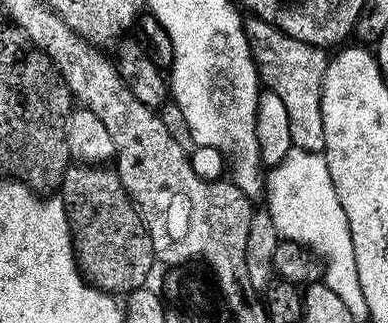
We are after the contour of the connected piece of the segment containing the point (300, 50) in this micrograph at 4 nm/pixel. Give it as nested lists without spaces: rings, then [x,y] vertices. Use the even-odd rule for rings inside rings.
[[[255,18],[246,23],[248,33],[258,42],[263,45],[258,45],[257,56],[258,59],[264,64],[269,64],[270,67],[276,69],[283,64],[285,66],[285,72],[291,74],[291,80],[285,80],[285,82],[277,82],[279,89],[279,96],[285,104],[285,108],[288,110],[291,125],[298,131],[303,130],[315,136],[320,135],[323,131],[323,80],[327,71],[327,63],[329,60],[305,60],[307,56],[311,58],[311,54],[308,51],[308,43],[301,42],[295,46],[289,44],[288,40],[275,34],[275,29],[272,25]]]

